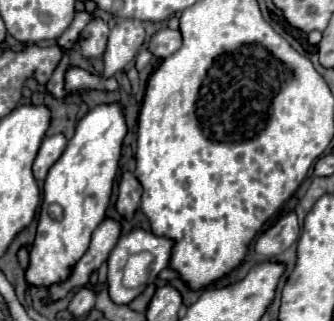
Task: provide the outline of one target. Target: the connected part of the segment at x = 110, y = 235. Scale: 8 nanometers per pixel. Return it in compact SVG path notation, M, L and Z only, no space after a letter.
M103 220L101 226L93 232L93 240L91 246L87 250L87 254L77 262L77 266L73 268L73 274L67 282L63 284L55 284L49 288L49 294L53 298L63 298L69 290L73 290L75 286L85 286L89 282L89 276L93 270L97 270L101 266L103 260L107 260L111 248L117 244L121 234L121 226L115 220Z

